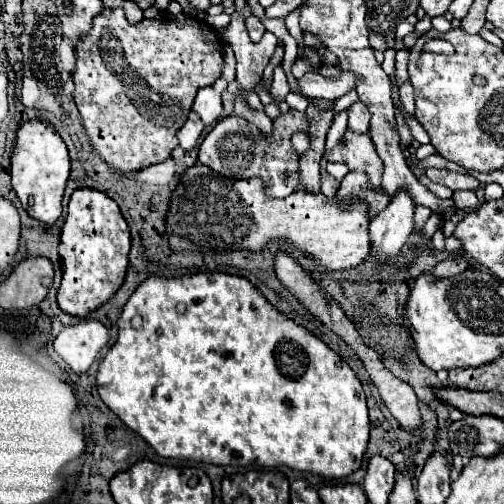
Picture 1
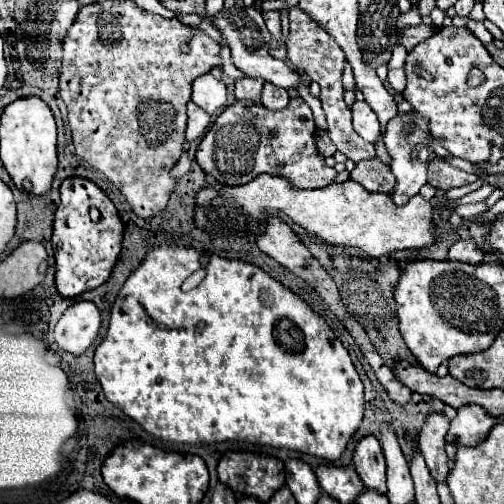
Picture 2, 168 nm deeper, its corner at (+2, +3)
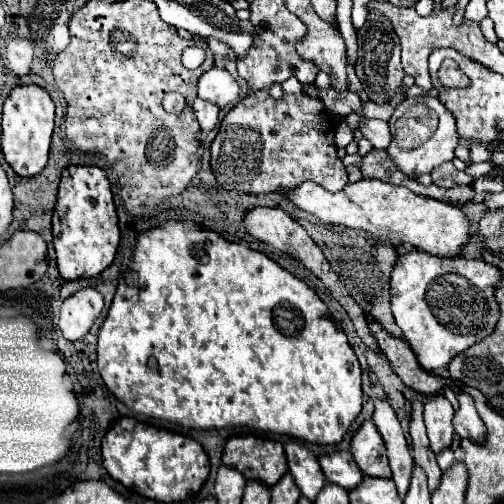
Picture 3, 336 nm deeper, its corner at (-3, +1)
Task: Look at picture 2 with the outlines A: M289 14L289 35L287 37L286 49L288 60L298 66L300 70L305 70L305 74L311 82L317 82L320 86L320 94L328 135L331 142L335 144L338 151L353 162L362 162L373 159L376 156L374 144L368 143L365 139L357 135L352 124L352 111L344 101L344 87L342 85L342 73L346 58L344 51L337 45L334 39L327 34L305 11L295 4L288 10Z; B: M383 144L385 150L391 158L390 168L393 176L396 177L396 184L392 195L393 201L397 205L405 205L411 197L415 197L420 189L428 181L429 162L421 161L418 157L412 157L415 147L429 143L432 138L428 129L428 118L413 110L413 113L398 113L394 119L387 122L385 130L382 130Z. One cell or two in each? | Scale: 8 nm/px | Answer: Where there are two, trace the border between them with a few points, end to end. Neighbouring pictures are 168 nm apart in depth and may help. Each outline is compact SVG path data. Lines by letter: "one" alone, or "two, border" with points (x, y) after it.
A: one
B: one

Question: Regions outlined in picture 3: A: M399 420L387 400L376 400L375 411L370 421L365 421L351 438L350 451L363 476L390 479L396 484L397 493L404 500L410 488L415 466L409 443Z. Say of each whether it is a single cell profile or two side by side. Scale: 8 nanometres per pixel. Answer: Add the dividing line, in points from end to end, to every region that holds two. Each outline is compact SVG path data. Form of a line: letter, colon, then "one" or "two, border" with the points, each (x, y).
A: two, border (371, 419), (383, 440), (391, 477)

